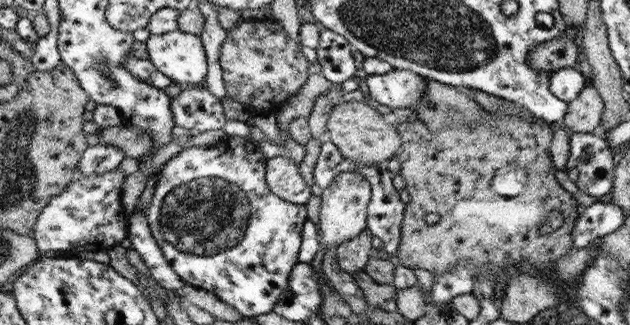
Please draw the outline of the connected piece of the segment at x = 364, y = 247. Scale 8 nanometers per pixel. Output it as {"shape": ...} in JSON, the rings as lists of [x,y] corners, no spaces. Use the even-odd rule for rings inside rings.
{"shape":[[[366,227],[354,238],[337,246],[336,266],[348,274],[362,272],[369,258],[374,255],[371,230]]]}

